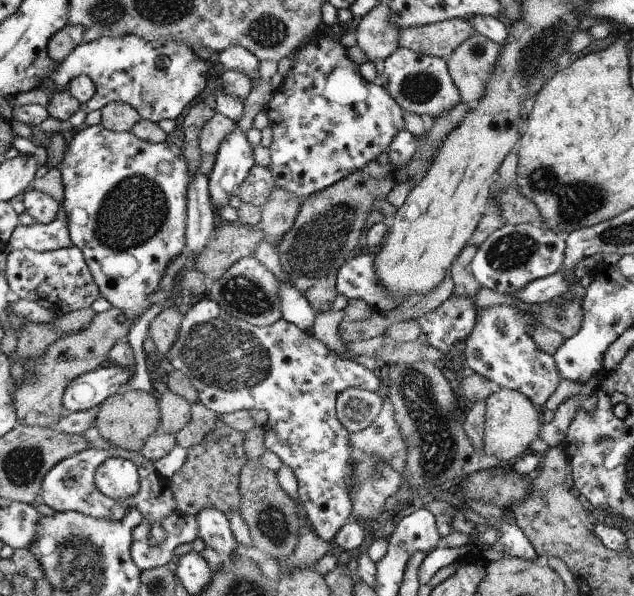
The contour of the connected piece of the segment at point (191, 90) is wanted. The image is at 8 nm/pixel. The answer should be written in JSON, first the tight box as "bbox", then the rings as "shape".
{"bbox":[40,34,212,123],"shape":[[[133,34],[102,37],[78,45],[61,62],[57,72],[43,81],[40,88],[47,93],[54,92],[68,87],[74,77],[86,75],[93,79],[97,89],[92,99],[82,103],[82,110],[86,113],[100,111],[111,102],[121,102],[137,110],[142,119],[155,123],[166,119],[174,121],[206,88],[212,63],[200,59],[191,47],[176,39],[147,41]]]}

